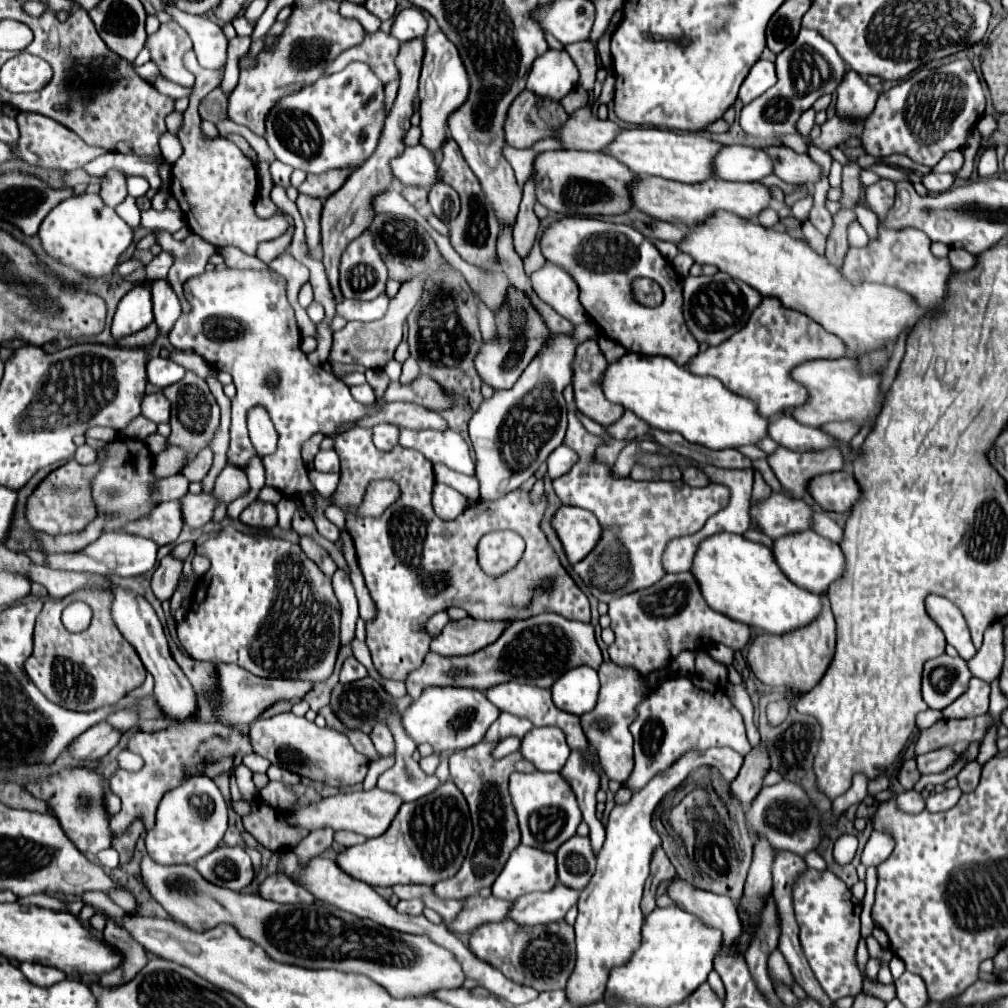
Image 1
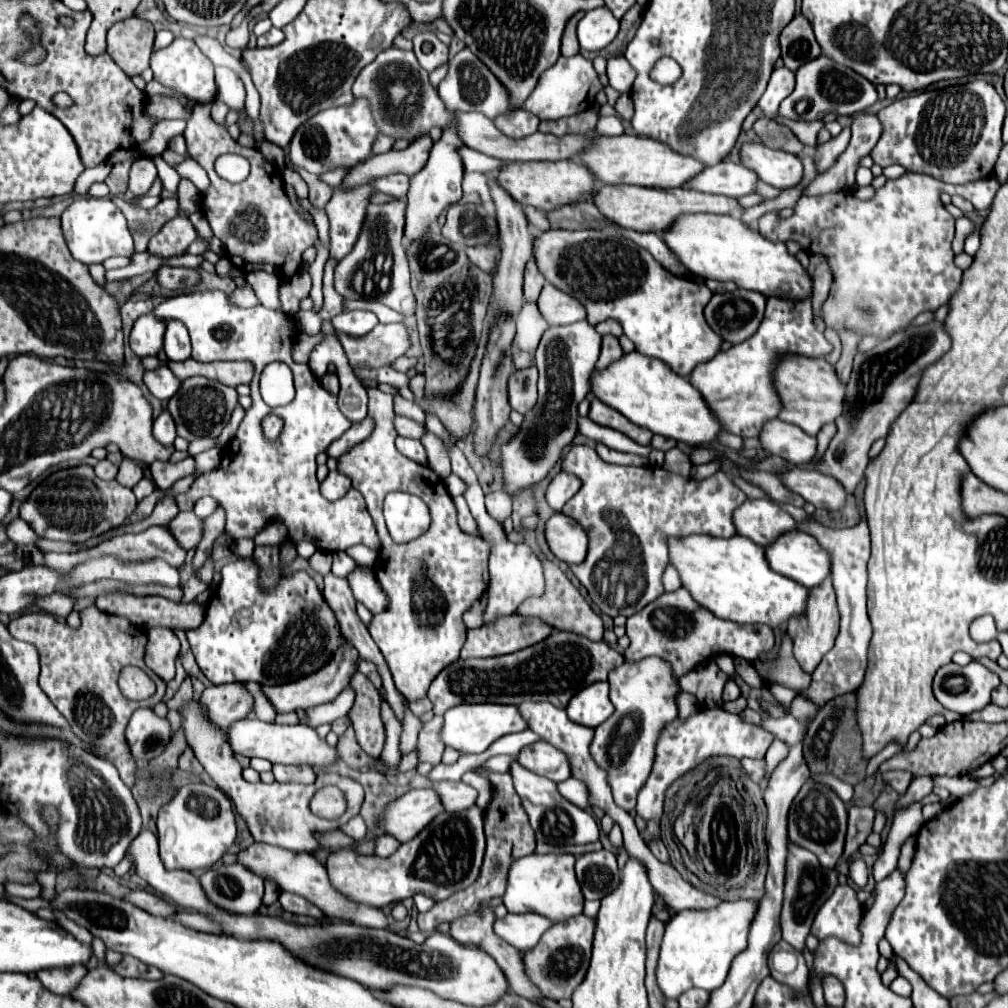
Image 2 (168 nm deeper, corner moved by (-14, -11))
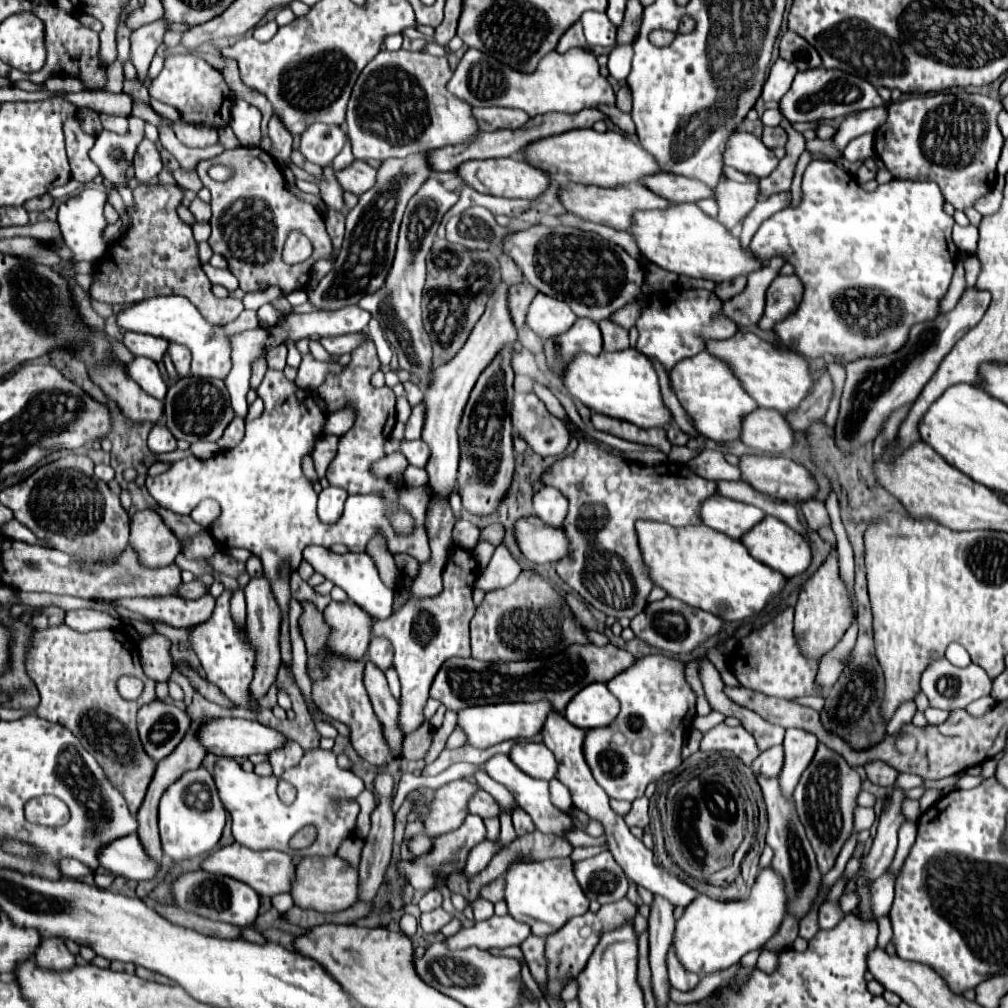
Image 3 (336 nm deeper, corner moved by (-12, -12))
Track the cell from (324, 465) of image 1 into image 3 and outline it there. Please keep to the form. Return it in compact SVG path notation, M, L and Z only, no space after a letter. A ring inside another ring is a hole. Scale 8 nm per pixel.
M328 486L318 494L318 516L322 522L336 522L342 516L348 492L342 488Z

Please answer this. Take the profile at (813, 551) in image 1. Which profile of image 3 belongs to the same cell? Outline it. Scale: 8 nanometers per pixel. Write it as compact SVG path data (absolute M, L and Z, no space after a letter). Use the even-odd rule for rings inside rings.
M764 516L750 532L746 532L740 542L748 548L750 556L758 562L782 572L784 576L796 576L802 574L810 566L810 546L802 534L792 530L788 524L782 524L782 520L776 520L772 516Z

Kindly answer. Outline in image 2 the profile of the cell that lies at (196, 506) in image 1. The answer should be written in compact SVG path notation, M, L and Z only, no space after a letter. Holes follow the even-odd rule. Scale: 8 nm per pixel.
M180 511L168 527L176 531L176 539L184 543L184 549L194 549L204 533L204 519L200 519L194 511Z

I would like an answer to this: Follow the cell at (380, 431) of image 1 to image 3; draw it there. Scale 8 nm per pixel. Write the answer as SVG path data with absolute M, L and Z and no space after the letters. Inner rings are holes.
M414 440L414 442L402 442L402 448L400 448L408 462L416 468L424 468L428 464L428 458L430 458L430 448L426 442L422 440Z

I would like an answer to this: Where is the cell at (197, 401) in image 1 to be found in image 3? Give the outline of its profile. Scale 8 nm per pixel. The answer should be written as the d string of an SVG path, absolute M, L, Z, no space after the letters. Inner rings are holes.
M186 376L174 382L168 388L168 394L164 398L164 424L178 440L188 442L218 442L224 428L232 422L234 410L230 406L230 396L222 380L216 378L196 378Z

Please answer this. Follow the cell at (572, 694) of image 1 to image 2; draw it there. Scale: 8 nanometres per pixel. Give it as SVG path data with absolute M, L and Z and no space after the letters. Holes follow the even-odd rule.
M598 681L578 691L570 699L566 711L574 723L586 727L598 727L604 723L614 711L614 705L608 699L608 681Z

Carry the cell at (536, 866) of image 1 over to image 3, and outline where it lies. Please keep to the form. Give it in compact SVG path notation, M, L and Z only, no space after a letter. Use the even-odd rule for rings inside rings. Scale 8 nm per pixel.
M570 858L542 860L534 864L514 864L506 874L506 904L514 920L530 926L536 936L550 936L558 932L570 918L588 912L588 898L584 896Z

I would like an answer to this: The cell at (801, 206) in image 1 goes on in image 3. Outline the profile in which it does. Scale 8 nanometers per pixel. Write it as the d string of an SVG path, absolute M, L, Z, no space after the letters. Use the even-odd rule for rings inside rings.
M776 60L770 68L770 74L766 78L766 84L764 84L764 90L762 90L762 98L766 102L780 102L782 96L790 90L790 84L796 76L798 68L796 64L790 64L788 60Z

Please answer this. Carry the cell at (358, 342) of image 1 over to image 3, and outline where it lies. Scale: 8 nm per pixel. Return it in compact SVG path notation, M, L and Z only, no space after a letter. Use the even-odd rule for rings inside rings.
M346 334L346 336L334 336L334 338L320 338L320 344L326 348L328 354L342 356L352 352L358 344L364 342L362 334Z

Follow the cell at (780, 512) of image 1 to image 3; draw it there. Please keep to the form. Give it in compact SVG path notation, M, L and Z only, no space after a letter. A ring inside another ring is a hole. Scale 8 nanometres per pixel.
M716 494L716 496L702 500L698 516L702 524L730 538L740 538L754 524L758 524L766 514L758 508L752 508L750 504L742 504L738 500L730 500L730 498Z

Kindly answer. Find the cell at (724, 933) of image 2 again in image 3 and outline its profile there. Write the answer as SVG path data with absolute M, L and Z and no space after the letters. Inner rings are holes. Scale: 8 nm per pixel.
M772 868L760 870L752 892L746 900L720 902L704 894L696 896L694 902L686 906L684 916L676 922L674 948L678 960L686 970L696 974L710 974L738 964L750 950L762 948L780 928L786 916L786 890L784 880Z

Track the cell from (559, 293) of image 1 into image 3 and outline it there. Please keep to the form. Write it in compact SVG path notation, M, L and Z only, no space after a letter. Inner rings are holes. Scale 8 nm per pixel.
M540 292L532 300L528 314L526 314L526 324L542 340L564 334L574 322L576 322L576 314L562 300L544 296Z

